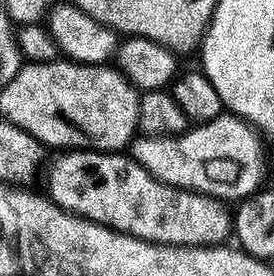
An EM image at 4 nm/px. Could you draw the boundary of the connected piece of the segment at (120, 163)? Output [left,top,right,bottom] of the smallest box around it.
[46,150,233,247]

